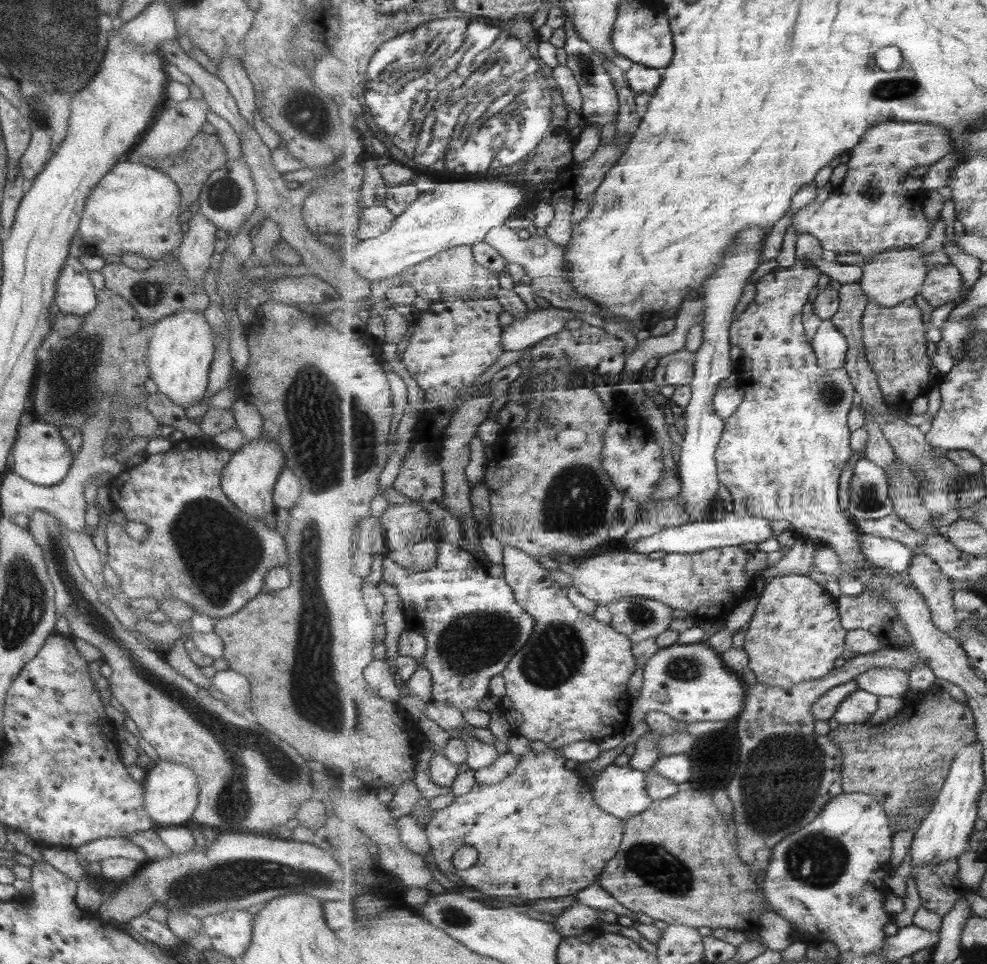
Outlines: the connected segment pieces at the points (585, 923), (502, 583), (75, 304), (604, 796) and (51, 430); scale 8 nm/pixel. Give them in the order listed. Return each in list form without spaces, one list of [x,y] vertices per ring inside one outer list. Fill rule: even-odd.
[[[577,903],[562,915],[555,917],[550,923],[565,939],[585,934],[592,929],[598,929],[601,920],[599,920],[599,914],[595,908],[591,908],[587,904]]]
[[[447,544],[441,547],[439,550],[443,554],[440,554],[437,559],[437,566],[430,568],[426,571],[408,573],[407,570],[403,569],[398,562],[392,562],[391,559],[382,556],[376,560],[376,576],[375,579],[382,579],[387,584],[391,584],[398,592],[401,592],[401,603],[403,605],[403,612],[407,616],[407,628],[415,632],[422,633],[427,639],[428,646],[427,652],[425,652],[425,667],[429,669],[432,676],[433,685],[433,697],[434,702],[448,703],[450,706],[457,708],[461,713],[468,712],[469,710],[477,710],[476,706],[485,697],[492,697],[490,693],[490,685],[494,678],[499,674],[502,674],[507,668],[507,665],[511,662],[511,659],[527,644],[535,630],[535,617],[531,616],[531,613],[527,613],[515,599],[515,593],[513,587],[507,583],[505,576],[495,578],[489,575],[489,564],[483,562],[475,556],[473,551],[467,551],[461,548],[460,544]]]
[[[68,256],[55,280],[54,304],[61,313],[84,316],[96,305],[96,290],[77,257]]]
[[[629,765],[606,766],[593,785],[595,802],[624,822],[645,812],[654,802],[647,790],[646,772]]]
[[[34,419],[25,426],[19,424],[9,461],[9,470],[20,478],[38,486],[52,486],[58,484],[67,474],[71,466],[72,454],[69,452],[58,427]]]

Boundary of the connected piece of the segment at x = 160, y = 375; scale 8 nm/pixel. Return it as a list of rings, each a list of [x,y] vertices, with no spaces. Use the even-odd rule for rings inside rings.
[[[175,310],[169,316],[161,316],[152,324],[149,336],[148,376],[153,380],[156,390],[184,409],[201,402],[215,350],[211,326],[207,324],[202,312]]]

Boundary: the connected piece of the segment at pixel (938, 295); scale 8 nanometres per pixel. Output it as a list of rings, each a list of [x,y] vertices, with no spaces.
[[[951,264],[948,268],[929,271],[920,295],[932,307],[939,308],[949,303],[956,306],[965,301],[969,291],[971,289],[964,288],[959,268]]]

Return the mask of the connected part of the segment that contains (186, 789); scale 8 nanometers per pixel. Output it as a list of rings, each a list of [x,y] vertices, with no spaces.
[[[160,760],[144,775],[141,781],[143,791],[143,808],[153,828],[169,826],[169,824],[189,824],[193,809],[197,806],[197,778],[191,768]]]

